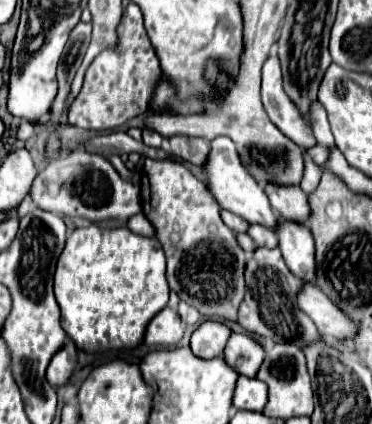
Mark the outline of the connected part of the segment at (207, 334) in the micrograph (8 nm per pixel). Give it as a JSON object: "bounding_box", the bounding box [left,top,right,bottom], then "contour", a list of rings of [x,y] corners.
{"bounding_box":[191,320,231,358],"contour":[[[205,320],[199,324],[191,336],[191,350],[201,358],[213,358],[223,352],[227,338],[231,336],[231,328],[221,320]]]}

